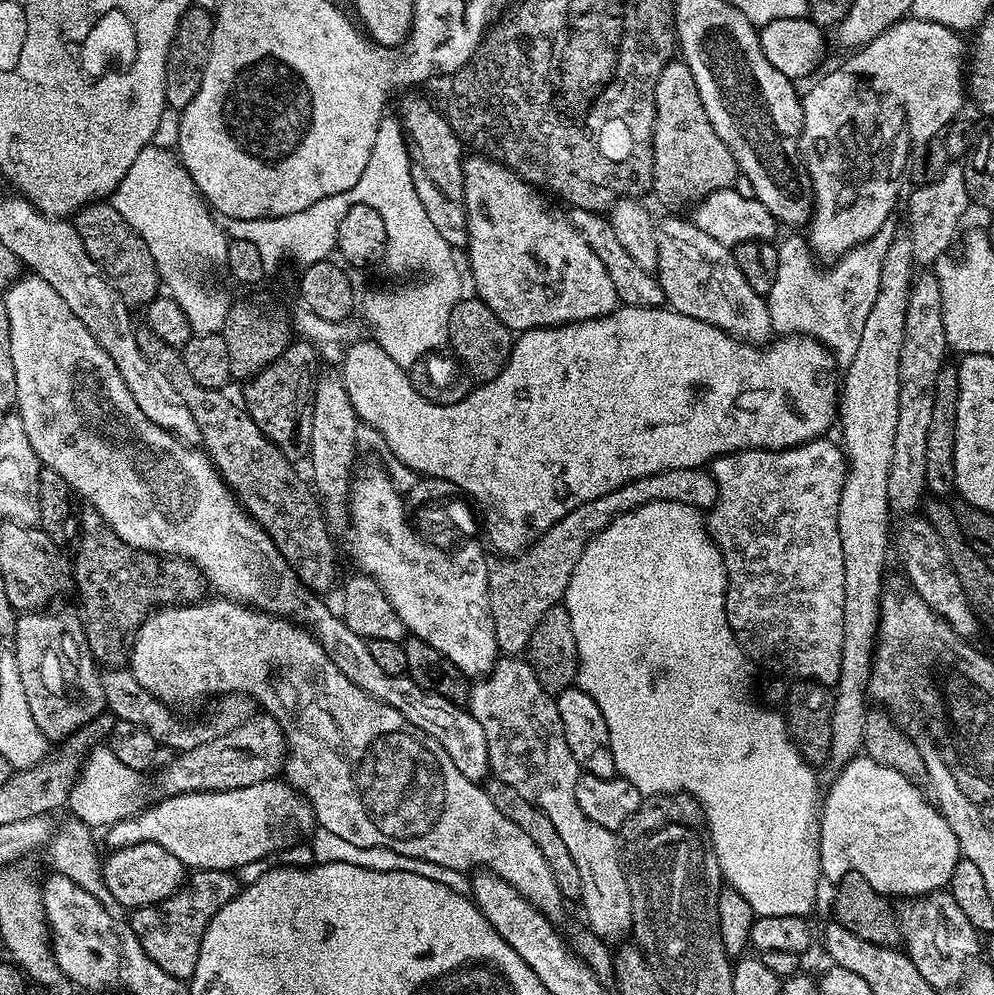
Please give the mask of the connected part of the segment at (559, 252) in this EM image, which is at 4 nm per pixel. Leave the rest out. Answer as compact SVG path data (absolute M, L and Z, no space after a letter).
M472 154L464 161L464 213L468 223L466 253L468 252L468 268L472 271L473 282L476 283L475 295L483 300L486 306L490 306L490 310L494 310L504 325L511 328L516 334L528 332L531 328L555 328L557 324L573 324L579 320L593 320L610 316L618 307L614 282L610 282L610 274L606 266L602 266L602 258L598 258L598 254L590 250L586 238L582 238L582 234L573 226L571 219L567 215L559 216L544 199L546 196L541 189L527 184L521 176L514 175L509 168L497 164L487 156Z

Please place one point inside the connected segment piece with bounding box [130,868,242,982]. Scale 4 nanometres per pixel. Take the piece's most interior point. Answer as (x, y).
(172, 931)

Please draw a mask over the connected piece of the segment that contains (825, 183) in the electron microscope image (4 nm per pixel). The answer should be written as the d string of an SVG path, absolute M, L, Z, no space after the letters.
M905 18L899 20L894 26L890 26L878 38L874 38L863 48L855 49L852 56L845 64L837 66L833 72L828 72L812 89L802 96L804 106L804 135L800 137L800 150L802 153L802 163L807 171L809 180L812 181L812 198L814 207L812 218L806 228L806 240L811 251L817 257L832 256L839 258L851 252L854 248L859 248L871 241L872 236L880 232L880 227L888 220L888 215L896 208L896 199L900 196L899 180L906 176L906 169L910 164L910 157L915 145L924 144L927 140L935 140L961 115L966 104L966 48L964 52L964 39L961 33L953 28L942 26L933 20L917 20L915 18Z

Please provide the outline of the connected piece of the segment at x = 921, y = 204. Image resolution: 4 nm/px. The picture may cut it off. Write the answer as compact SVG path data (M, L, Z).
M949 163L938 180L930 184L922 184L911 189L912 197L908 200L908 229L906 235L912 247L912 258L917 265L935 265L939 256L949 251L952 239L960 228L960 219L970 209L966 178L963 167L959 163Z

